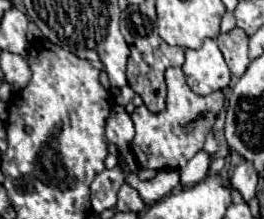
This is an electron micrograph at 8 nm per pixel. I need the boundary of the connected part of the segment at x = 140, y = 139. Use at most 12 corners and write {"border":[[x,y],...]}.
{"border":[[166,71],[162,113],[136,107],[140,169],[182,169],[204,145],[224,93],[190,91]]}

